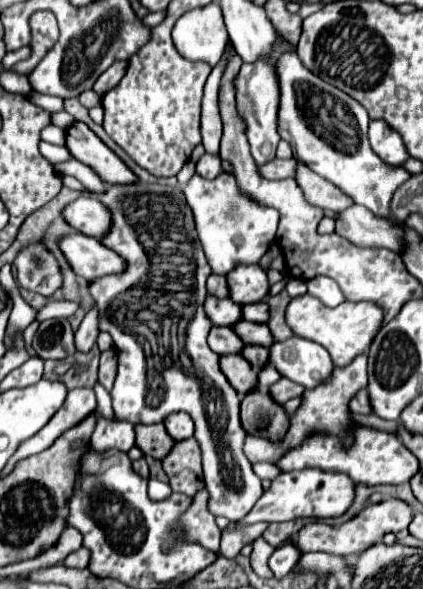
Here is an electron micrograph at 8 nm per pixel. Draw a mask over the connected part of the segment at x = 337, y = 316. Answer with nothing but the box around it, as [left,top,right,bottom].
[285,293,383,367]

